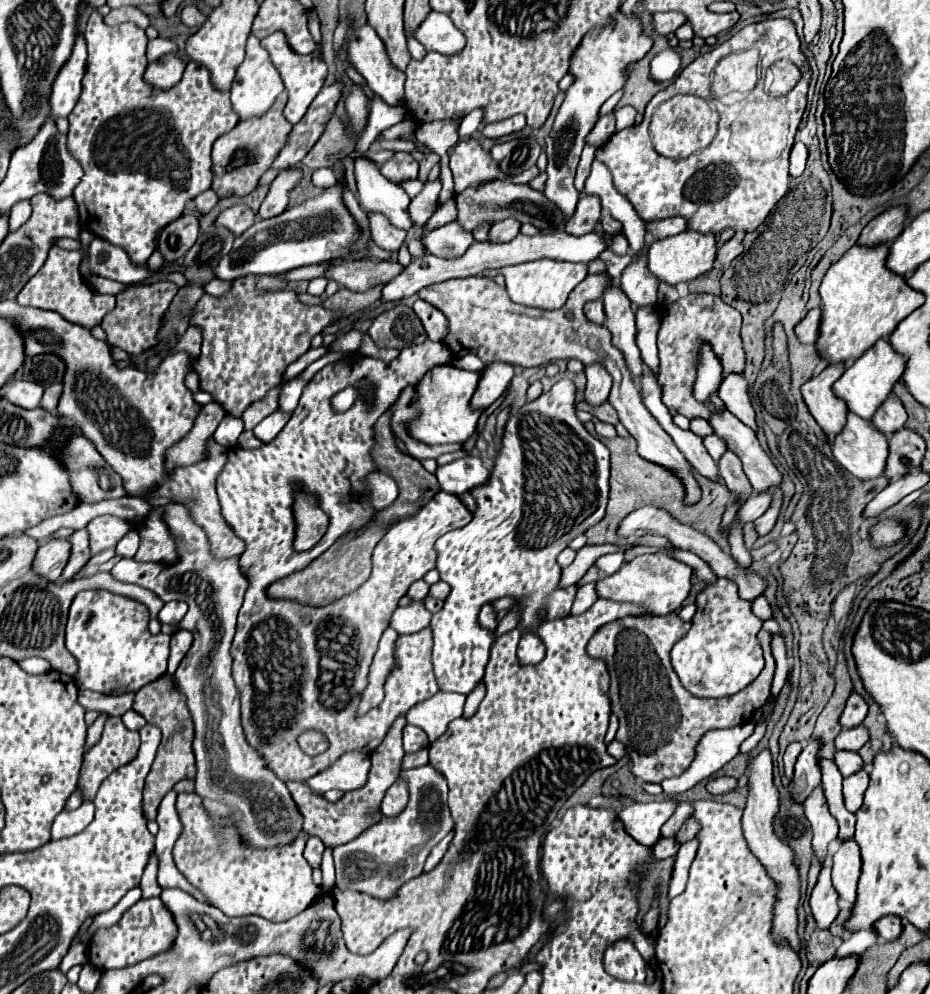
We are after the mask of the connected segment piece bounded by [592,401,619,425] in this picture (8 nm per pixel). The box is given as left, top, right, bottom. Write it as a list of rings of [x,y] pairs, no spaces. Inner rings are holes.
[[[608,401],[602,404],[602,406],[598,407],[598,414],[592,415],[596,417],[598,420],[612,425],[616,425],[619,423],[616,411]]]

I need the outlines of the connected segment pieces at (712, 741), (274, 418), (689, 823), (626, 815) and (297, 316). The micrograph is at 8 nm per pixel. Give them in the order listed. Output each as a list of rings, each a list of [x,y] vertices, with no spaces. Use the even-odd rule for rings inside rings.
[[[740,724],[732,730],[710,730],[702,736],[700,744],[696,746],[696,756],[692,766],[688,766],[682,776],[676,778],[665,779],[661,785],[666,794],[674,796],[680,794],[688,788],[692,788],[694,784],[698,784],[700,780],[708,778],[710,774],[714,774],[716,770],[720,770],[726,762],[730,762],[736,754],[740,744],[752,734],[754,724]]]
[[[274,412],[274,414],[266,416],[266,418],[254,428],[254,435],[262,442],[272,441],[288,422],[288,416],[290,416],[290,414],[284,414],[284,412]]]
[[[690,817],[676,834],[676,839],[679,843],[683,844],[688,840],[692,840],[698,833],[698,830],[700,830],[700,824]]]
[[[664,800],[654,804],[632,804],[620,812],[620,820],[626,832],[640,844],[654,846],[660,840],[662,824],[674,814],[676,800]]]
[[[254,276],[238,278],[232,290],[220,298],[208,294],[202,296],[192,318],[192,324],[202,328],[202,354],[194,368],[200,374],[200,386],[202,390],[210,392],[214,400],[220,402],[232,416],[240,416],[250,404],[262,400],[272,388],[280,386],[284,368],[310,348],[314,334],[320,334],[322,328],[338,318],[322,306],[306,306],[298,302],[294,290],[256,292],[254,280]]]

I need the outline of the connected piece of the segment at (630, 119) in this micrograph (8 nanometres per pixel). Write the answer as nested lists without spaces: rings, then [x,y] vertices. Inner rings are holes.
[[[622,106],[622,108],[616,108],[614,110],[614,118],[616,118],[616,130],[624,130],[628,126],[634,124],[634,116],[636,116],[636,110],[632,106]]]

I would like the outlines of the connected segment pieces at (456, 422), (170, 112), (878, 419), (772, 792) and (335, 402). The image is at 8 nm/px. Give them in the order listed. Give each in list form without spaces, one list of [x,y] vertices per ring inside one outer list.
[[[452,364],[430,368],[416,384],[416,398],[410,402],[410,408],[416,410],[418,416],[406,424],[408,434],[414,440],[424,442],[428,446],[454,444],[454,442],[460,444],[468,440],[474,434],[480,416],[478,410],[470,408],[470,398],[476,390],[478,381],[479,371],[462,370]]]
[[[94,10],[88,18],[84,38],[88,44],[86,74],[82,80],[82,94],[70,112],[68,152],[84,168],[84,176],[74,190],[74,200],[80,212],[82,228],[88,228],[94,236],[124,248],[136,264],[144,264],[154,252],[156,234],[160,228],[180,218],[186,202],[194,200],[200,192],[212,184],[212,160],[210,150],[218,136],[238,124],[238,116],[232,112],[230,94],[216,92],[210,84],[208,70],[196,62],[186,64],[184,78],[172,90],[154,90],[144,82],[146,70],[146,44],[148,38],[142,28],[132,22],[110,26],[102,20],[102,14]]]
[[[888,396],[888,400],[876,410],[876,414],[872,416],[870,424],[878,430],[878,432],[884,432],[886,436],[898,432],[906,422],[906,410],[902,406],[902,402],[894,396]]]
[[[762,750],[760,754],[756,754],[748,760],[748,802],[746,802],[744,816],[742,816],[742,828],[744,828],[744,836],[748,840],[750,850],[768,868],[768,874],[780,886],[778,904],[774,908],[774,928],[772,928],[772,932],[774,932],[776,940],[788,940],[794,950],[800,950],[800,938],[796,934],[796,926],[798,926],[796,904],[798,904],[798,898],[800,898],[798,872],[796,872],[792,850],[788,846],[784,846],[772,830],[772,820],[774,820],[776,812],[778,812],[778,790],[772,782],[772,758],[770,758],[768,750]]]
[[[349,386],[346,390],[338,392],[338,396],[332,396],[332,408],[336,412],[346,412],[352,406],[357,398],[357,390],[353,386]]]

